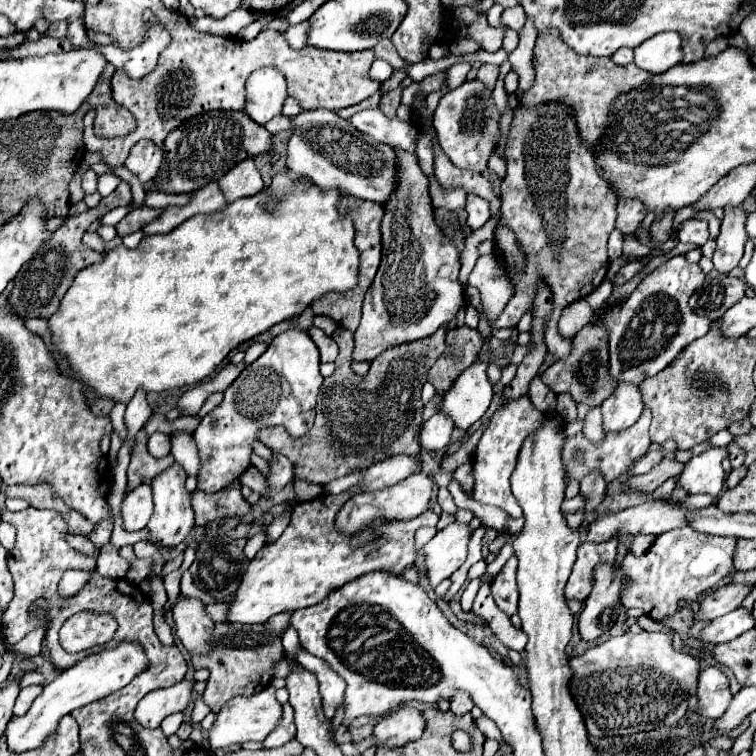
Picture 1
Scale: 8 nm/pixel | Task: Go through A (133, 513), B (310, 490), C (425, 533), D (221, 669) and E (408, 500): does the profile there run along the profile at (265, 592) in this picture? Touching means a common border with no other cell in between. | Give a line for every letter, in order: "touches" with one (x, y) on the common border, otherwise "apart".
A: apart
B: touches (311, 499)
C: touches (415, 533)
D: touches (258, 622)
E: touches (372, 522)

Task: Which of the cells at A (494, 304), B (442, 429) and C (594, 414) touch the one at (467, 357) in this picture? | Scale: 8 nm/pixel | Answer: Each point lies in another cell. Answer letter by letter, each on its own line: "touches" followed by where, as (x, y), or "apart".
A: apart
B: apart
C: apart

